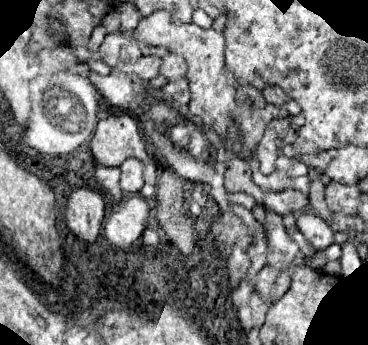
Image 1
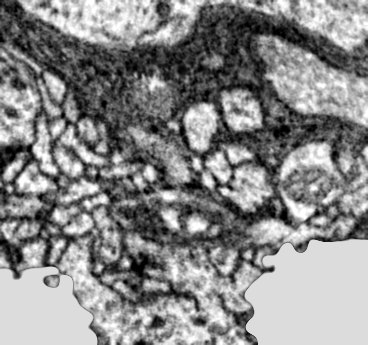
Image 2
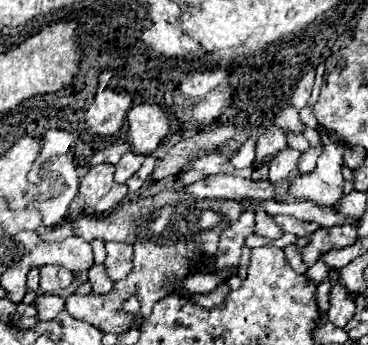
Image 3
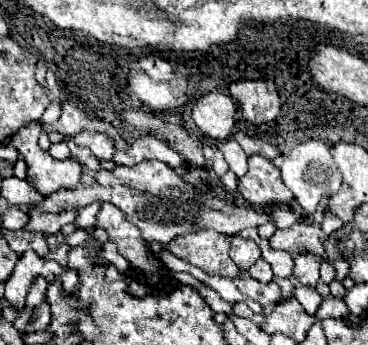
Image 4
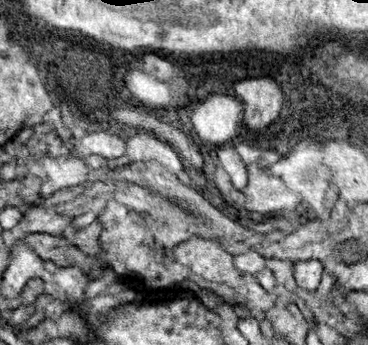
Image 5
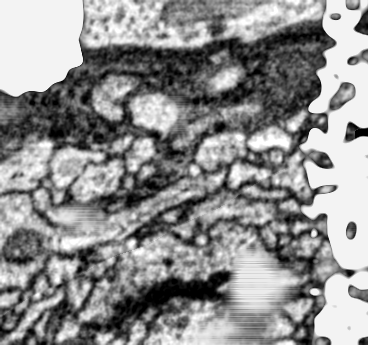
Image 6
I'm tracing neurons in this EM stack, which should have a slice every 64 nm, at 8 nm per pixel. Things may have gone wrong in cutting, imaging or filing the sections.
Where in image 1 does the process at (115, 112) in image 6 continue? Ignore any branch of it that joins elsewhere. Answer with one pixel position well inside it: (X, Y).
(84, 214)

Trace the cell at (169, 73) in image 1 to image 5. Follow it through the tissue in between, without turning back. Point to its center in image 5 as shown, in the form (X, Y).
(267, 278)

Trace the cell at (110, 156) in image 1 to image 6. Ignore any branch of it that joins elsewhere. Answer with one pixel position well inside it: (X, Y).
(98, 182)

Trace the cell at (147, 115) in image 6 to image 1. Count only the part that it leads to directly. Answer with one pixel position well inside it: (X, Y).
(124, 227)

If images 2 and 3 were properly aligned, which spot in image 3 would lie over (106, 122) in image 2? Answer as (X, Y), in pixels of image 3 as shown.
(252, 124)

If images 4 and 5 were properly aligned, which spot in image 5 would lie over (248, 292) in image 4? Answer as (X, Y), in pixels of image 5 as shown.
(250, 296)

